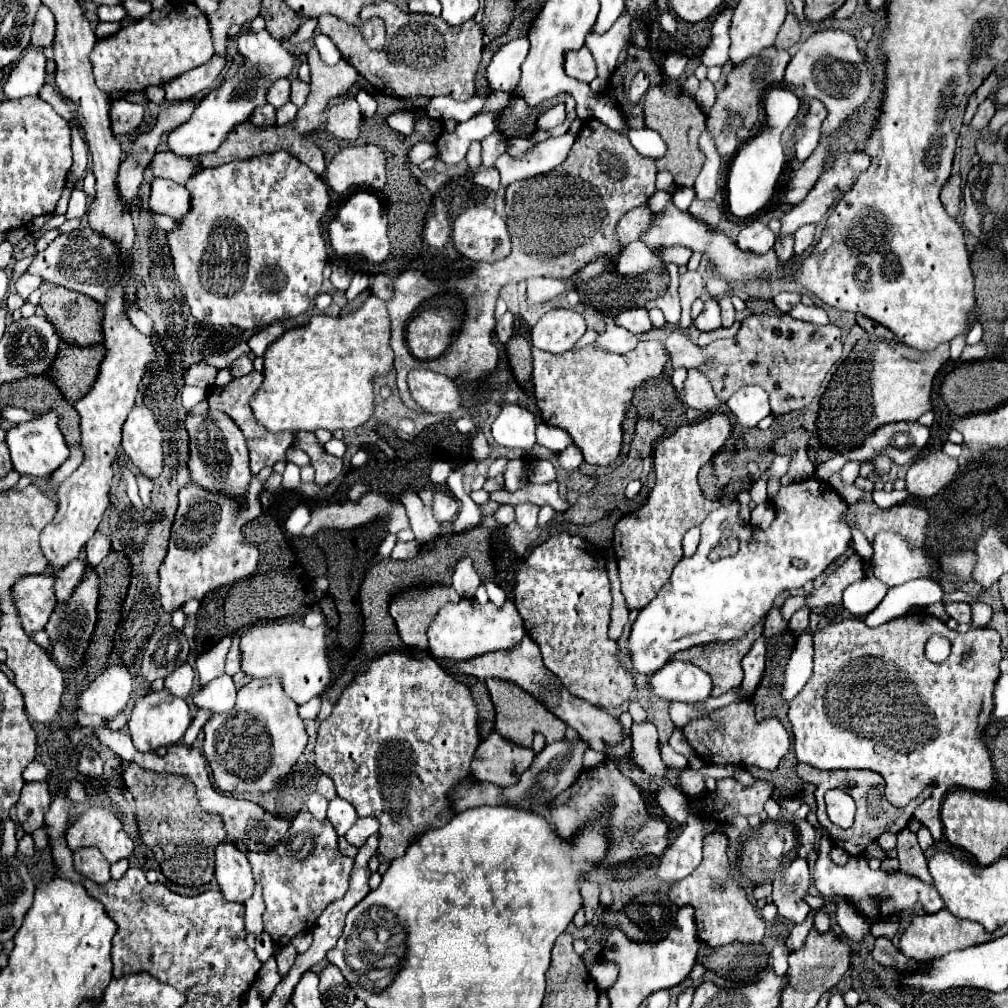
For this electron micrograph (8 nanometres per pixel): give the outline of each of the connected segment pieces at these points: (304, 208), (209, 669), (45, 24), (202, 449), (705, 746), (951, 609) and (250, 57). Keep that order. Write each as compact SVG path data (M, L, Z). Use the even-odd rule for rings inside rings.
M280 150L218 168L204 168L192 176L186 188L192 196L192 210L178 222L178 230L168 234L168 244L174 256L174 276L184 286L192 316L212 326L234 324L252 330L306 312L320 292L330 250L322 226L330 208L324 180L298 158Z
M224 636L212 648L198 654L196 670L200 676L200 684L208 684L216 676L224 674L224 660L226 660L226 654L230 650L230 644L232 644L232 636Z
M40 4L38 12L36 12L30 44L36 50L42 50L46 46L52 46L52 42L54 42L54 16L52 16L52 12L50 12L48 6Z
M210 410L206 414L188 414L184 420L188 430L188 468L192 480L198 480L202 488L210 488L212 492L226 492L244 502L250 482L250 466L248 466L248 448L242 430L236 422L218 410Z
M728 704L706 718L690 720L682 728L682 734L706 764L754 764L764 770L774 770L782 754L790 748L790 736L784 726L776 718L757 722L754 704Z
M966 602L946 604L946 612L948 612L950 618L954 618L956 622L970 622L970 604L966 604Z
M244 28L242 34L236 38L236 46L238 46L238 54L244 58L244 66L240 66L238 72L232 78L228 78L222 86L210 90L200 100L200 104L194 110L192 118L188 122L184 122L182 126L178 126L174 132L170 132L168 148L174 150L174 154L198 158L200 154L216 152L220 148L220 144L226 140L226 136L236 126L244 124L256 108L266 104L268 88L276 80L288 78L292 74L294 66L298 62L306 60L304 54L294 54L292 50L284 48L280 44L280 40L270 36L268 30L254 32L254 30Z

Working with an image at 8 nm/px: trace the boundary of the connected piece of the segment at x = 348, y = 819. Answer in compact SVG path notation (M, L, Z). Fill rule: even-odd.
M334 798L328 806L328 820L332 822L336 834L344 836L354 826L354 822L358 820L358 814L350 802Z

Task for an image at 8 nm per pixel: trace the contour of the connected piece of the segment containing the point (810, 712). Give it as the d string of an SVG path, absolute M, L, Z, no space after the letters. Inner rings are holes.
M930 614L900 616L876 628L868 628L862 618L846 618L826 628L808 628L808 632L814 644L814 672L788 708L798 762L820 770L876 770L886 782L884 796L892 806L908 804L930 782L936 782L932 796L917 807L913 817L926 824L934 840L940 840L940 804L944 796L956 788L986 792L996 784L982 734L994 708L992 690L1000 676L1000 634L992 628L976 628L958 634ZM932 634L942 634L952 642L952 652L942 664L934 664L924 656L924 646ZM968 650L972 650L974 656L964 660L962 654Z

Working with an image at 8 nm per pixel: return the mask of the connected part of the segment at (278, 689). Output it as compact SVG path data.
M278 676L252 680L238 690L236 706L230 712L214 714L204 724L202 752L212 768L218 790L230 794L268 792L296 764L308 742L298 704L284 694Z

